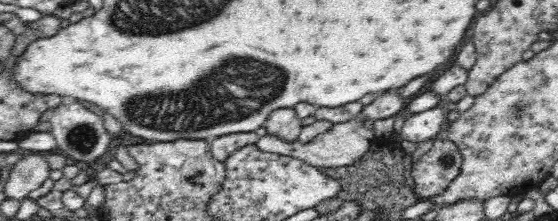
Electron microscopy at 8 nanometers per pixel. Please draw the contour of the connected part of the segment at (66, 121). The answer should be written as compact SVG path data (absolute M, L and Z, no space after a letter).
M65 101L55 107L54 115L50 118L51 133L57 141L57 147L62 149L70 162L89 166L96 159L108 151L108 145L112 143L112 135L104 127L102 116L82 106L79 101Z

